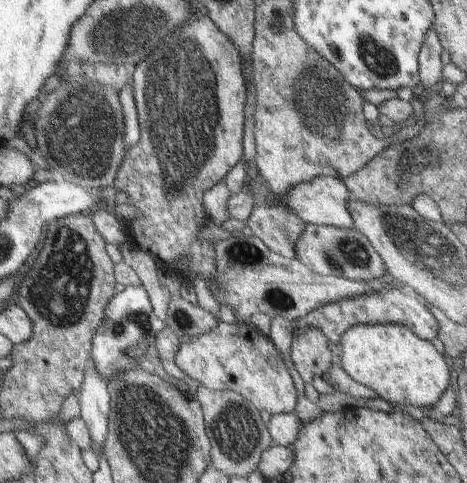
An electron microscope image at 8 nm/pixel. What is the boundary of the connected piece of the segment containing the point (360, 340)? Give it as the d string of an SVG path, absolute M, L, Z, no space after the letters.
M353 325L347 329L338 344L339 366L356 383L363 384L387 402L409 404L417 408L433 406L449 380L449 368L433 348L403 325Z

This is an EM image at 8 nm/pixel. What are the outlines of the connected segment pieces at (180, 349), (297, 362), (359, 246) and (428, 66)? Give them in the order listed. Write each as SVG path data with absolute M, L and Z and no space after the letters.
M217 322L206 333L192 336L187 342L180 341L172 359L185 376L199 385L214 391L236 392L258 411L265 410L272 415L291 413L295 408L297 393L279 352L252 325Z
M294 327L291 342L291 360L302 381L311 382L313 376L323 378L331 369L331 352L325 342L325 334L319 329Z
M308 223L296 245L297 258L293 259L320 275L338 276L362 283L376 283L376 280L384 276L386 271L384 262L370 242L354 228L340 229L325 224Z
M431 26L419 52L419 82L424 89L431 88L439 80L442 80L441 69L443 66L439 61L441 50L434 26Z

